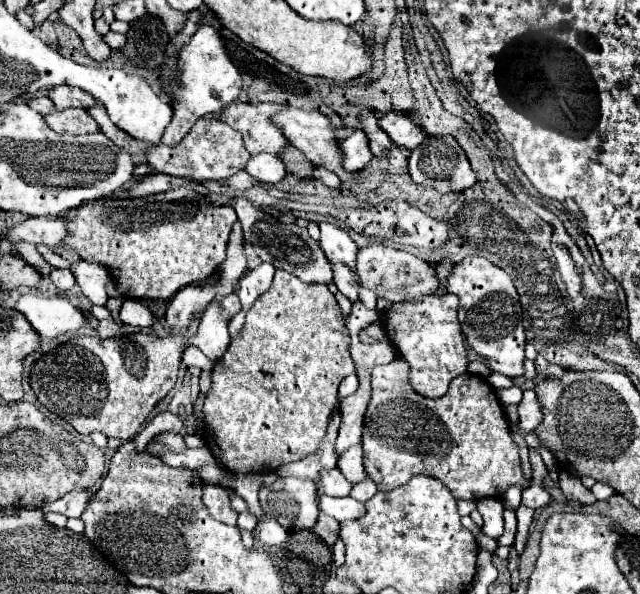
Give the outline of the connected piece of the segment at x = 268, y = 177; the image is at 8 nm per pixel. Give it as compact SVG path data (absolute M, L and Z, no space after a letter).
M270 153L252 155L248 159L244 171L262 183L278 183L286 175L286 169L284 169L284 163L280 161L280 157L270 155Z

